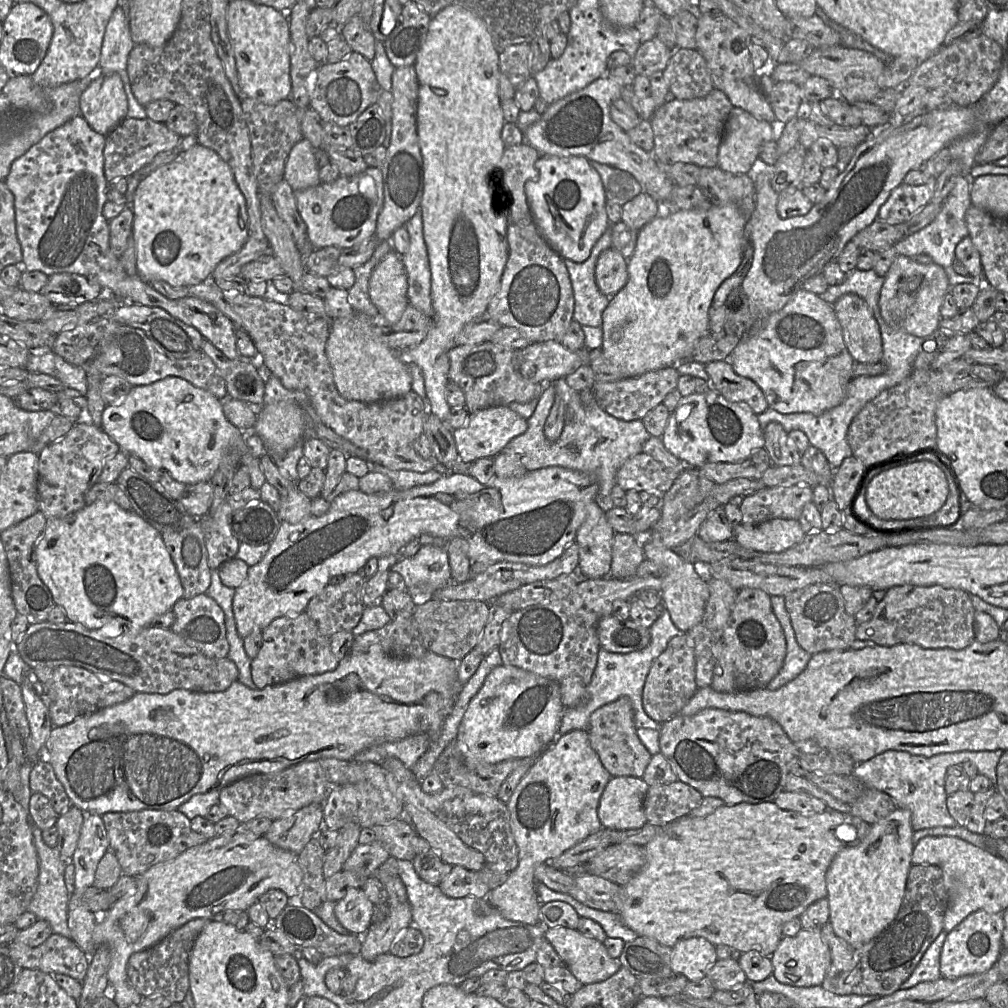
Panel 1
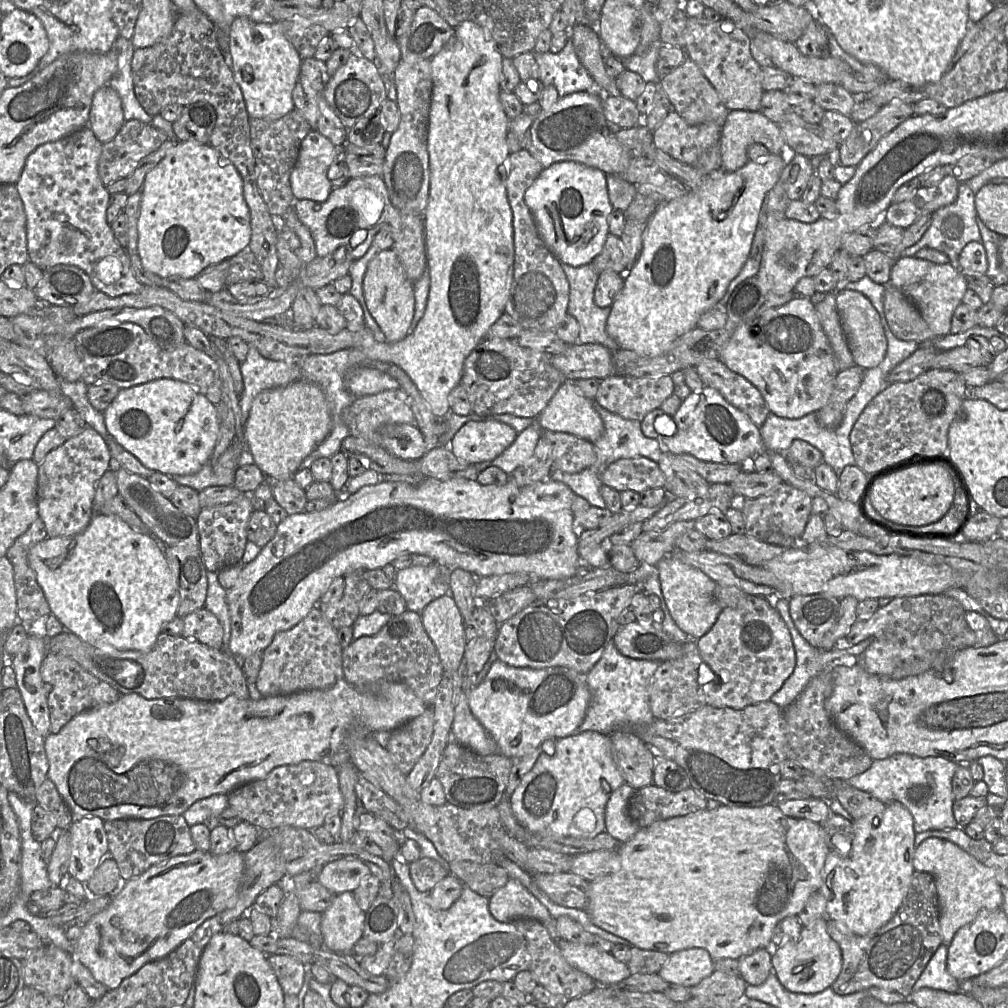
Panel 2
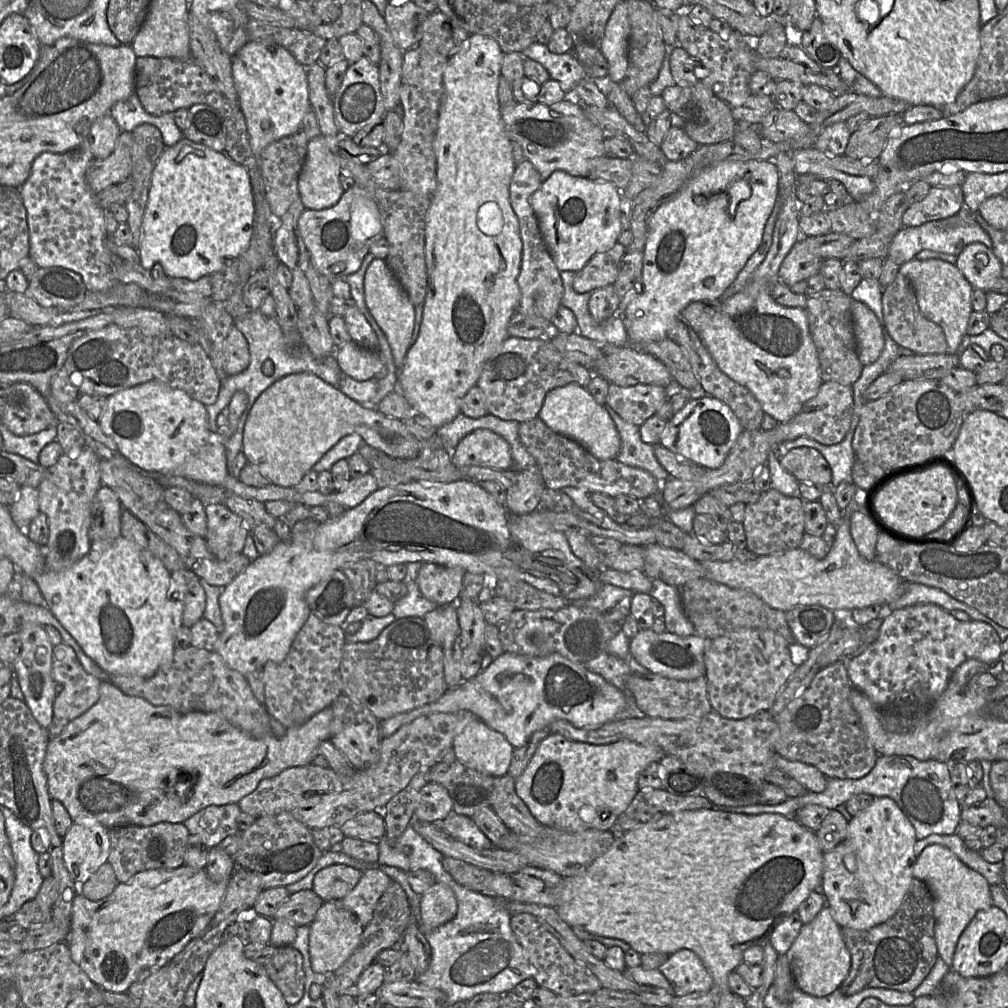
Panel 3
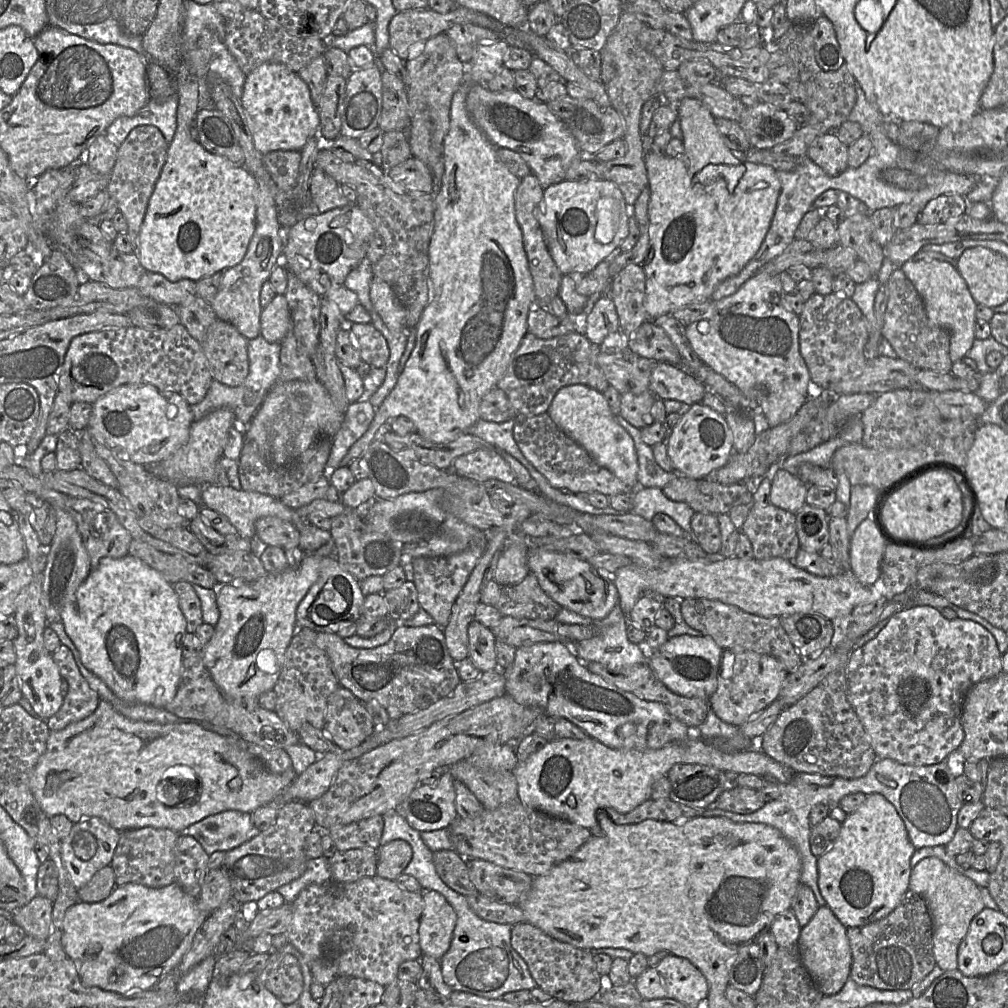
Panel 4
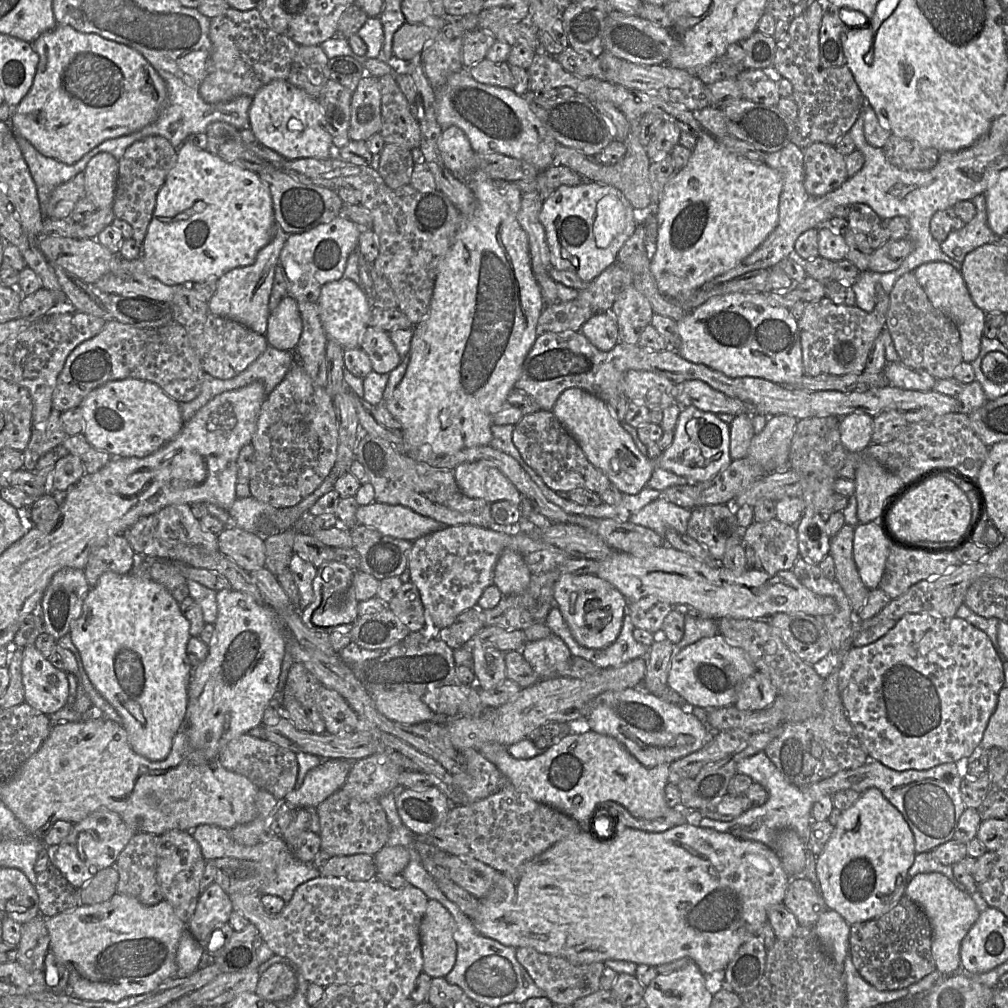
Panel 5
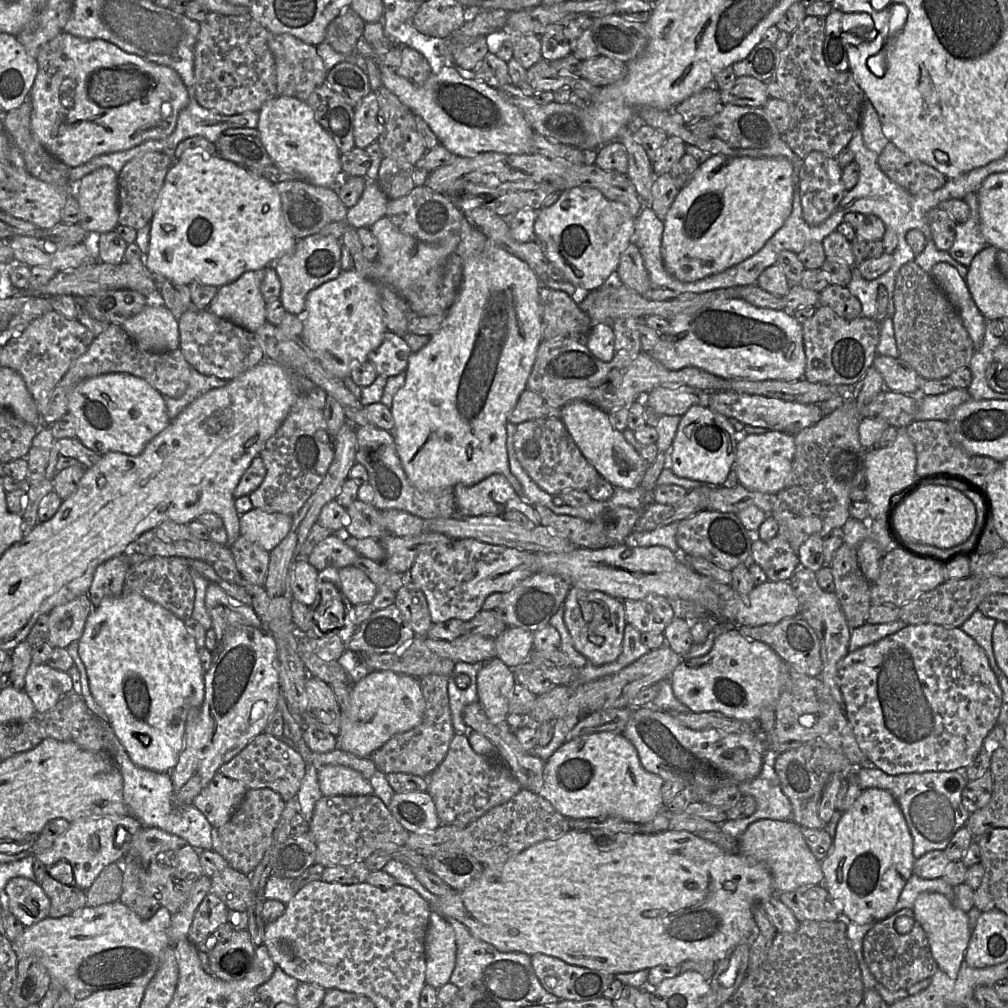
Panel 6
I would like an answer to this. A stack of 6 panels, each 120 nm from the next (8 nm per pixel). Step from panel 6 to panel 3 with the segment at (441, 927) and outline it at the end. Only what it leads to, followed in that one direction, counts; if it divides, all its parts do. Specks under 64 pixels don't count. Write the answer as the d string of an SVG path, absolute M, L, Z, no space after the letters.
M436 882L420 896L420 926L423 932L431 932L452 920L457 913L457 900L453 890L444 883Z

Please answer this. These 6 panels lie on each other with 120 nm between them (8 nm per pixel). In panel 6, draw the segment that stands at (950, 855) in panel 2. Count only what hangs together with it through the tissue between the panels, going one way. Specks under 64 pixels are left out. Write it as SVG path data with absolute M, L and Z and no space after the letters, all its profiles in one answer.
M923 892L915 900L914 918L925 931L929 947L938 969L950 978L956 978L971 936L968 914L955 907L943 894Z

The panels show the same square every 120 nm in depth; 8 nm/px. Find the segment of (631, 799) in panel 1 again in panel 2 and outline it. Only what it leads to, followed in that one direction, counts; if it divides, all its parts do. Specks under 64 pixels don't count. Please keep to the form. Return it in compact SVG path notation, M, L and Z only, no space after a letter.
M624 783L611 793L605 806L605 831L620 843L631 839L640 829L628 814L628 803L634 792Z

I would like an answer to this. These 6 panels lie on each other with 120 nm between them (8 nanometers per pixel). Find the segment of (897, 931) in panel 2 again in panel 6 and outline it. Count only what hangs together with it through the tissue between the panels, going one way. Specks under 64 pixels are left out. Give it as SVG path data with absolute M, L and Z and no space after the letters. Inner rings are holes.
M903 908L873 924L863 940L863 957L874 978L890 991L908 990L914 984L931 978L938 969L927 935L909 908ZM902 916L910 917L913 924L911 931L904 935L894 928L895 920Z

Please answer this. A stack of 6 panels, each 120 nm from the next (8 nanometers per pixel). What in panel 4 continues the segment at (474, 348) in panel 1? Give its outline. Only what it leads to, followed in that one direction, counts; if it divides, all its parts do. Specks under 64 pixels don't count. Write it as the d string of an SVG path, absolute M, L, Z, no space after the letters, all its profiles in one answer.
M576 332L550 339L537 338L527 333L497 388L506 393L516 411L516 417L547 413L555 395L565 386L582 384L603 394L610 384L597 362L600 352L600 345Z

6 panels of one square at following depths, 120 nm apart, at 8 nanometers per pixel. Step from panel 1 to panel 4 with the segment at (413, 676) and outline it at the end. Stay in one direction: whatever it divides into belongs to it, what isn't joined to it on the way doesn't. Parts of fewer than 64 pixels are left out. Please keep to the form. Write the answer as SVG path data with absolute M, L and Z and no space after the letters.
M100 699L95 711L86 718L73 722L62 730L50 731L46 750L39 758L32 772L29 785L42 811L49 818L55 815L65 815L72 823L77 823L88 817L100 817L118 831L153 827L166 828L177 833L184 833L185 829L191 824L207 816L226 810L238 810L251 814L257 808L278 799L296 777L297 775L293 768L288 769L282 774L268 771L259 759L242 748L236 740L230 740L216 732L208 730L199 722L189 720L181 723L160 724L156 722L134 721L120 714L108 701Z

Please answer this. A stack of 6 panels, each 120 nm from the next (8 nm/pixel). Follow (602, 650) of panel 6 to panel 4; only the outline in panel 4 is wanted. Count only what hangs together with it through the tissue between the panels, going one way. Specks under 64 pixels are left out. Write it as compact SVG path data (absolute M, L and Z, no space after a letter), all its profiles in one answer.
M529 544L528 567L552 600L562 608L589 617L594 622L606 618L618 605L619 594L612 576L595 569L586 560L543 548L530 548Z

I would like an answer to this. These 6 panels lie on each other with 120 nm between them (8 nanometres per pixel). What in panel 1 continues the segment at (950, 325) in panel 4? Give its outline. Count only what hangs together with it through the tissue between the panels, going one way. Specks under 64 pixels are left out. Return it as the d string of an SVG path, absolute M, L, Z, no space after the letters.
M897 255L880 291L880 314L893 329L927 337L939 328L940 308L950 288L947 274L940 265L920 264L911 257Z

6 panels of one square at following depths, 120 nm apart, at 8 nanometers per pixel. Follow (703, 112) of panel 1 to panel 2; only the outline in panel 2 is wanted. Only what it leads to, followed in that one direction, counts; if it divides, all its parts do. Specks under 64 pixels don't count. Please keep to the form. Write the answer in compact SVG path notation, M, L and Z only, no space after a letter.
M676 111L669 112L653 132L653 144L672 158L694 166L708 147L720 142L721 131L716 122L690 125Z

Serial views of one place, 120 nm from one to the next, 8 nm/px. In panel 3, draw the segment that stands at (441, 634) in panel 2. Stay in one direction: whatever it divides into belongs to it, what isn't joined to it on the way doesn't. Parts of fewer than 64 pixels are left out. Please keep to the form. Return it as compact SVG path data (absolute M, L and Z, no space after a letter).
M455 604L438 606L424 618L432 639L441 647L460 638L460 627Z

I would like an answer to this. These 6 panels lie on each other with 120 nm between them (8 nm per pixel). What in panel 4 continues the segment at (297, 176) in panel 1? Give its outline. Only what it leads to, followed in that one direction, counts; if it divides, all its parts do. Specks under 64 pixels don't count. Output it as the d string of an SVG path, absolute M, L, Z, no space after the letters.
M319 168L311 173L309 191L320 213L351 203L341 192L340 185Z

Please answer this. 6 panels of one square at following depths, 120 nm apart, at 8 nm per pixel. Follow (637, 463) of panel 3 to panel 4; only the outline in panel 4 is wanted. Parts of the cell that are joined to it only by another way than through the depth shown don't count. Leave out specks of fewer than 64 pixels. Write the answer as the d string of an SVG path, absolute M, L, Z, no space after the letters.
M615 415L615 418L633 439L639 464L637 474L639 487L663 489L668 483L679 477L678 473L667 472L657 464L652 448L642 440L641 429L632 426L621 415Z

